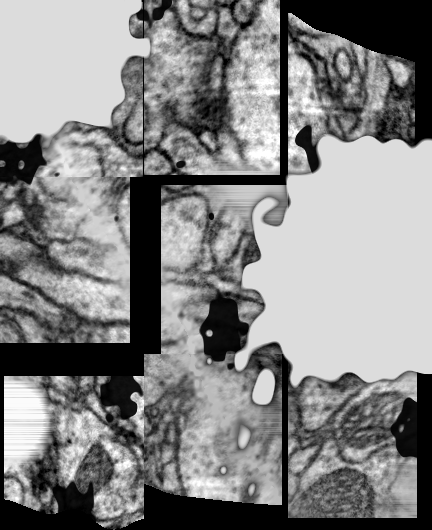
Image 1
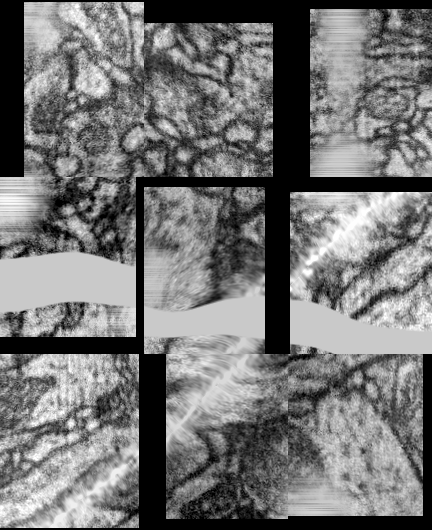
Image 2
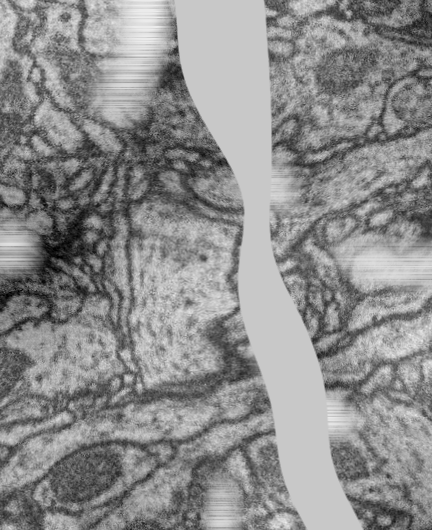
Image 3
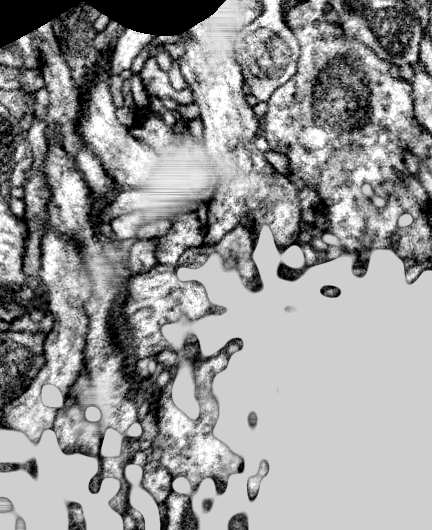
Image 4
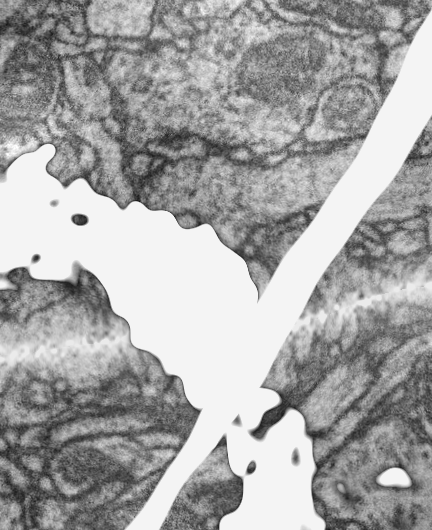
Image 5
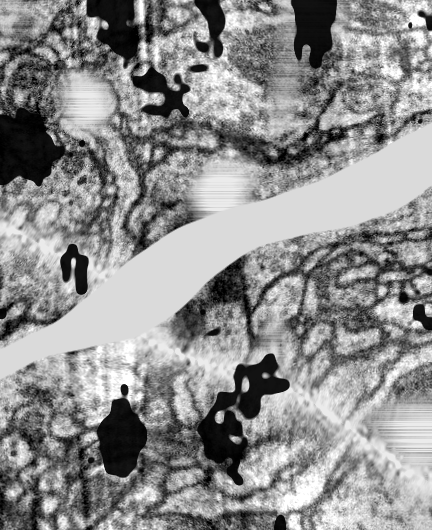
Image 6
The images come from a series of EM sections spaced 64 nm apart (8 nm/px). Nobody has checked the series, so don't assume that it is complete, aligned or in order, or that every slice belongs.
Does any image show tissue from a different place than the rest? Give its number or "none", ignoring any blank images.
1

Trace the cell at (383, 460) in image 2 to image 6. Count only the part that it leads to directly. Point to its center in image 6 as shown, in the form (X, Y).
(385, 526)

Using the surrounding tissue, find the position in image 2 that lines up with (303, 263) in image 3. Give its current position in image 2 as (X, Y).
(254, 251)

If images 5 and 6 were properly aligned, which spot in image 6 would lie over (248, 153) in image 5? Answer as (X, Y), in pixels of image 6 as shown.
(266, 142)

